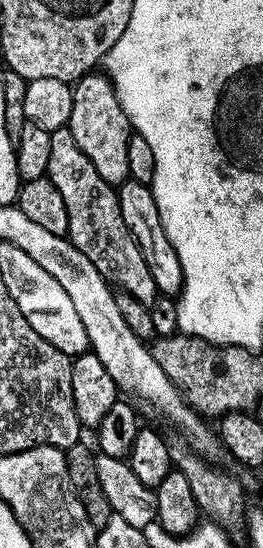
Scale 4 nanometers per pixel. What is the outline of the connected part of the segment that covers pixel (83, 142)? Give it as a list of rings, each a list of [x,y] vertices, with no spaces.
[[[94,70],[82,76],[72,85],[73,101],[68,127],[83,154],[91,158],[91,166],[99,170],[103,182],[120,186],[129,179],[127,170],[127,142],[131,135],[131,125],[119,98],[104,71]]]

